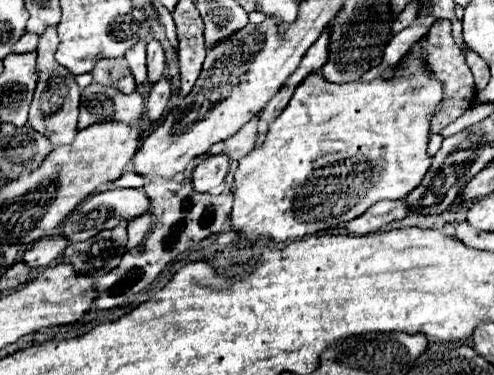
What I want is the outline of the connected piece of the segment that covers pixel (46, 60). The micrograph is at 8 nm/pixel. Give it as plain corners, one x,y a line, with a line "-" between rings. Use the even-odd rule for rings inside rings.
50,27
50,31
44,31
40,35
40,43
38,43
40,79
38,79
38,87
34,91
34,99
30,105
28,123
30,127
34,127
34,131
40,131
52,143
72,143
78,133
76,123
78,123
78,107
80,107
80,87
76,85
74,75
70,75
66,67
56,63
54,59
56,49
58,49
58,35
56,35
56,29

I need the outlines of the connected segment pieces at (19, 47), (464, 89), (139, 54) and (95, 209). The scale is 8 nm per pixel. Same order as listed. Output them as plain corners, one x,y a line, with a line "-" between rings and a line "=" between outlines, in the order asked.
24,33
24,35
18,39
18,43
16,43
16,47
14,47
12,51
14,51
14,53
36,51
36,43
38,43
38,35
34,35
34,33
=
436,19
434,21
434,25
426,37
426,51
422,51
422,61
426,63
430,73
434,73
434,77
442,83
442,89
444,89
442,103
438,105
438,111
434,111
432,123
430,123
432,125
430,129
434,133
438,133
446,125
450,125
454,119
458,119
468,107
472,107
474,99
476,99
476,85
474,85
472,71
466,63
462,49
456,45
456,41
452,37
452,27
450,27
448,19
=
140,41
138,45
134,45
128,53
126,53
128,65
134,73
134,79
138,85
142,85
146,81
146,41
=
112,189
98,195
90,195
80,203
78,209
74,209
74,215
66,219
66,223
60,227
60,235
66,237
70,243
86,241
94,235
98,235
104,229
114,229
120,221
132,221
140,217
148,209
148,199
140,189

